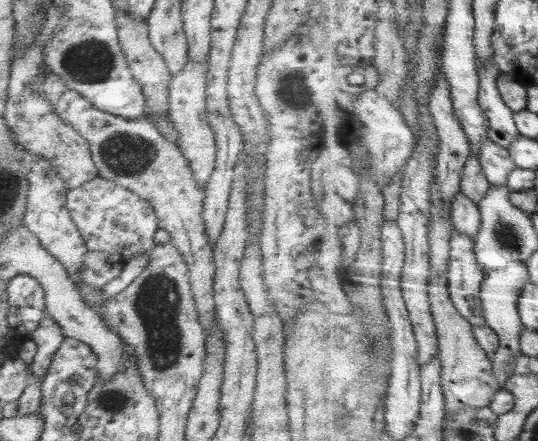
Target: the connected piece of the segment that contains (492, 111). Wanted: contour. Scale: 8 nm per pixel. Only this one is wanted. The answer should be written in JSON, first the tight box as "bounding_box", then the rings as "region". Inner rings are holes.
{"bounding_box":[479,58,521,149],"region":[[[496,58],[479,61],[481,66],[482,91],[479,102],[491,122],[490,139],[503,148],[510,149],[521,138],[516,113],[504,101],[500,91],[499,78],[504,71],[498,67]]]}

